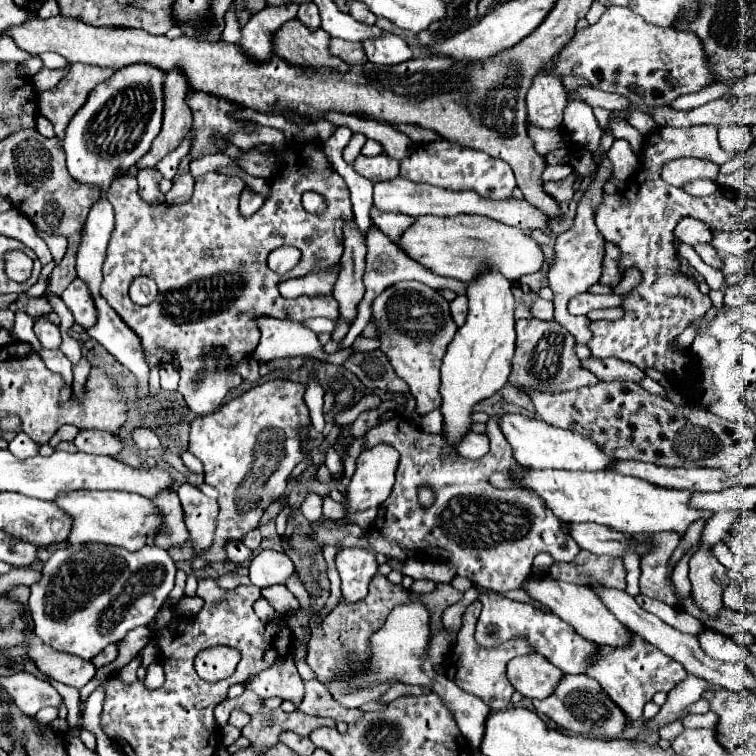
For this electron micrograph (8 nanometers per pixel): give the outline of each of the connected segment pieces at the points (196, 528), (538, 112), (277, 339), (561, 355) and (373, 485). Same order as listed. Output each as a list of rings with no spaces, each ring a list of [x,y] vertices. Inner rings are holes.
[[[185,483],[177,489],[185,511],[185,525],[189,531],[189,543],[195,555],[205,553],[213,545],[213,533],[217,527],[219,503],[205,497],[197,487]]]
[[[549,67],[541,69],[541,73],[533,77],[525,103],[527,103],[527,119],[535,127],[557,129],[563,125],[563,109],[567,105],[567,91],[561,79],[551,75]]]
[[[261,317],[257,319],[261,337],[253,353],[257,361],[273,361],[283,357],[315,357],[319,361],[327,361],[341,366],[353,353],[350,347],[333,354],[323,351],[317,335],[305,327],[303,323]]]
[[[519,319],[513,371],[509,383],[519,389],[541,389],[541,391],[567,391],[599,383],[595,375],[581,367],[579,357],[573,351],[573,345],[575,339],[557,321]]]
[[[389,445],[363,449],[357,457],[357,471],[349,483],[349,495],[345,499],[347,513],[381,505],[393,489],[397,463],[399,455]]]

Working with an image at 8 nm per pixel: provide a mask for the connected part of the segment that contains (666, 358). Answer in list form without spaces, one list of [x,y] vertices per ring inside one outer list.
[[[711,125],[685,128],[661,127],[652,131],[646,137],[645,149],[643,149],[643,155],[641,155],[641,169],[631,175],[631,179],[629,179],[631,185],[627,189],[623,189],[623,191],[613,193],[613,195],[603,193],[603,199],[595,207],[597,229],[601,231],[605,241],[611,241],[613,245],[617,245],[621,249],[621,259],[619,259],[619,273],[621,273],[621,277],[625,275],[625,271],[629,267],[637,267],[639,273],[641,273],[641,283],[635,289],[631,289],[629,293],[621,295],[623,297],[621,299],[621,309],[623,309],[623,317],[621,319],[617,319],[617,321],[607,321],[607,319],[591,321],[589,329],[591,329],[593,337],[589,339],[587,347],[589,347],[591,355],[597,355],[597,357],[617,357],[621,361],[629,361],[629,363],[637,365],[641,371],[657,369],[663,375],[665,373],[675,373],[677,371],[677,361],[681,361],[679,365],[685,365],[687,371],[691,369],[691,361],[693,359],[689,357],[689,353],[687,351],[673,351],[673,343],[683,333],[683,329],[689,327],[689,323],[693,319],[705,315],[711,309],[711,305],[713,305],[711,299],[699,291],[699,285],[679,271],[679,255],[677,255],[677,245],[675,245],[673,229],[677,227],[677,223],[683,217],[701,219],[709,227],[725,227],[731,217],[739,217],[741,215],[741,209],[729,197],[715,197],[715,195],[691,197],[681,187],[667,185],[661,179],[659,171],[661,171],[661,167],[667,161],[677,159],[677,157],[697,157],[697,159],[707,159],[707,161],[729,161],[733,155],[719,147],[717,129],[711,127]]]

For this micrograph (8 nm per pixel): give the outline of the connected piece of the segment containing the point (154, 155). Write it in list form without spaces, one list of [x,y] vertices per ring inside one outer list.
[[[171,71],[165,77],[165,113],[163,113],[163,127],[157,139],[153,141],[153,147],[149,149],[149,155],[145,155],[137,167],[155,167],[159,159],[163,159],[169,151],[173,151],[185,133],[191,129],[193,115],[189,115],[189,107],[185,107],[185,95],[193,91],[189,83],[185,83],[185,75],[181,71]]]

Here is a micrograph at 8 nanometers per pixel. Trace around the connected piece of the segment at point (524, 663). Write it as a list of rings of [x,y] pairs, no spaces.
[[[537,653],[519,657],[519,661],[511,661],[507,667],[507,679],[515,691],[529,699],[549,697],[549,691],[555,689],[561,677],[563,671]]]

